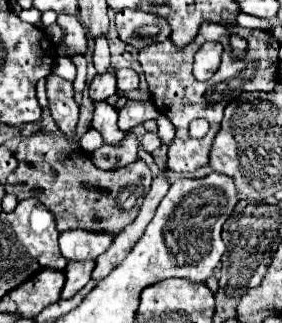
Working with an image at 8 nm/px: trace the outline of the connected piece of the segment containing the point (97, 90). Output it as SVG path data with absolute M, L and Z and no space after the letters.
M109 67L109 71L105 75L95 75L93 83L89 87L89 97L93 103L105 101L107 97L115 95L117 87L115 87L115 69Z

